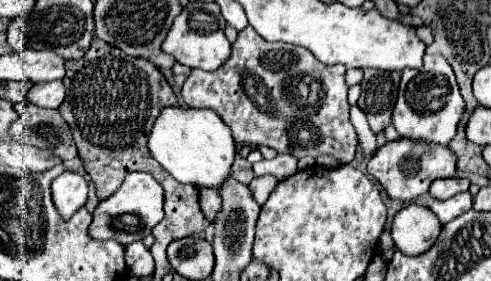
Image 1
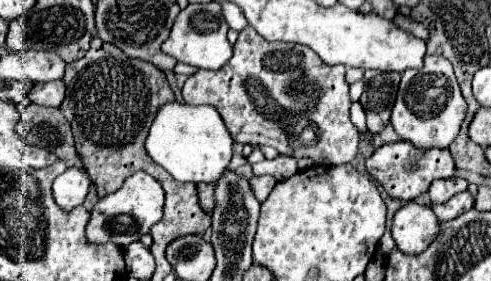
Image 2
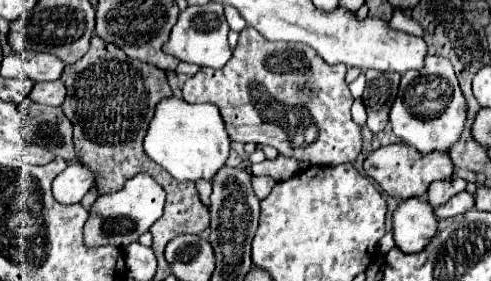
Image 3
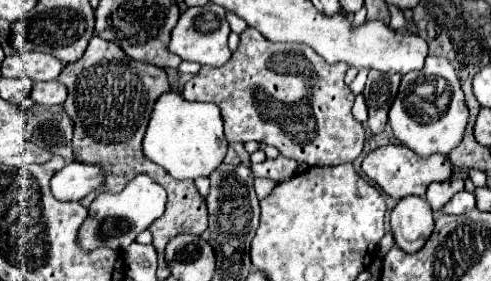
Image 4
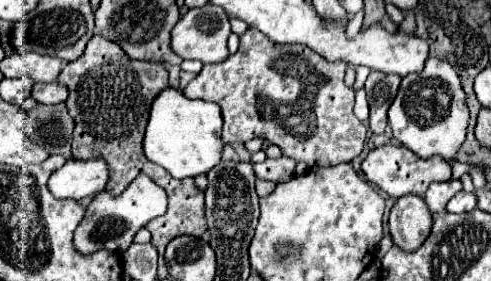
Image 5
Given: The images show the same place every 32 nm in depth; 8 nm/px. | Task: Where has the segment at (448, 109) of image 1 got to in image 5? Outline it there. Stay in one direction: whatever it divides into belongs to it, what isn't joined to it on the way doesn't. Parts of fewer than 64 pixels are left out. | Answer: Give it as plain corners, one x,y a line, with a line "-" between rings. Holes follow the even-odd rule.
428,58
422,72
414,72
402,78
390,114
394,116
394,120
388,120
394,138
400,140
400,144
410,148
420,158
430,158
438,154
444,160
452,160
452,156
466,138
468,106
464,102
464,90
460,86
460,78
456,76
454,68
442,58
-
418,90
422,94
420,104
418,104

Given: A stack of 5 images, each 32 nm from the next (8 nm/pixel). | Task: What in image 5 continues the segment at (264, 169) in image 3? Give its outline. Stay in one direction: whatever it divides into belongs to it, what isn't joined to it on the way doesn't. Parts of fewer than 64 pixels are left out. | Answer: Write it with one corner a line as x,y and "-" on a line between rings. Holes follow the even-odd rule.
280,156
276,160
266,158
262,164
254,164
254,174
256,178
262,180
272,180
272,182
286,182
294,176
294,168
296,168
296,160

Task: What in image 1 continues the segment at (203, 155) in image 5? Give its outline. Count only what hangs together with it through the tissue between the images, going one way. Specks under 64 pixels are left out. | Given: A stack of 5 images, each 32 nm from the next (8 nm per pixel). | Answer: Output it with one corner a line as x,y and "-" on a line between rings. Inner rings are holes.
164,108
154,122
152,134
148,138
150,154
168,170
178,182
194,184
198,188
220,190
220,186
232,174
232,162
236,156
236,142
228,126
208,110
192,108

